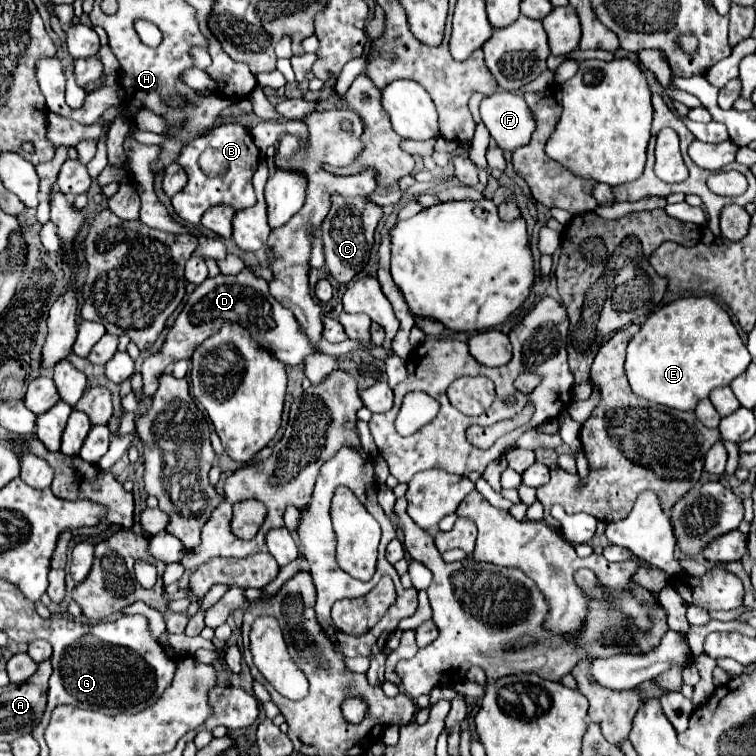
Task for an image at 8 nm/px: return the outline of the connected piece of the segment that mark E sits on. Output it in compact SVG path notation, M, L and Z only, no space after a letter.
M681 297L655 309L627 347L627 379L631 389L651 401L693 411L715 387L729 385L751 363L729 313L711 297Z

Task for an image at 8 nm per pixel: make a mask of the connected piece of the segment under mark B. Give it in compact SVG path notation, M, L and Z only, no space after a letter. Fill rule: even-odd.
M223 123L195 139L191 145L185 145L177 163L185 167L189 181L171 198L171 203L176 216L185 223L199 225L203 213L213 205L229 205L239 211L257 203L251 177L259 165L259 149L253 143L251 133L241 123Z

